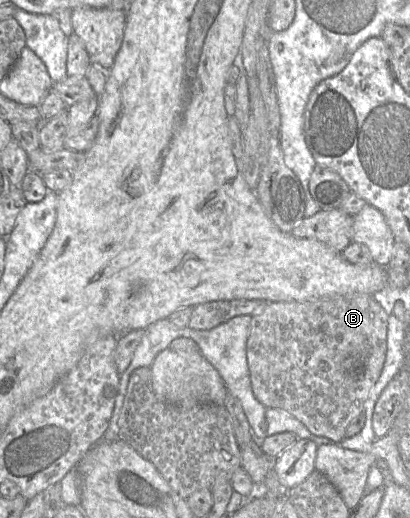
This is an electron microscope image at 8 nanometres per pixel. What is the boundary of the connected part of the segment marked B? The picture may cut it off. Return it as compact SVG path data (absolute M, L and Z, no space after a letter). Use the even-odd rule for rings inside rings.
M361 293L308 301L267 303L260 313L252 316L246 344L247 362L254 396L266 407L281 408L288 411L300 420L311 433L327 437L334 443L340 443L345 438L346 429L351 421L363 412L364 403L381 375L387 352L387 327L387 313L370 294Z

